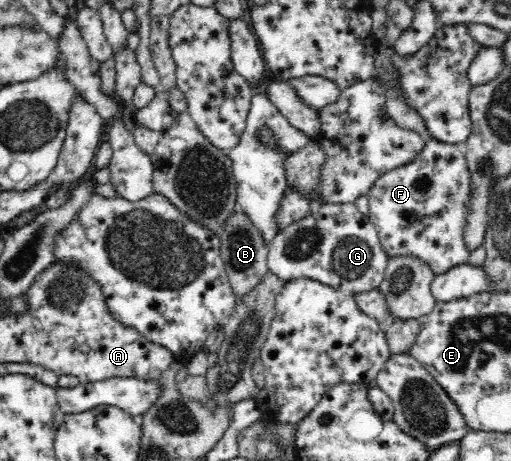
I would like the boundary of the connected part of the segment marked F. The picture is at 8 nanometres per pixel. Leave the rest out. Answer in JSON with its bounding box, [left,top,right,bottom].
[366,138,470,275]

